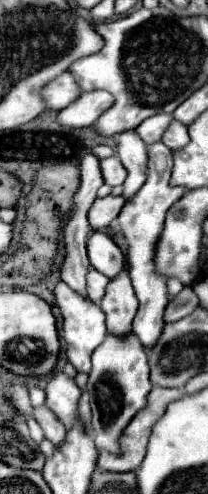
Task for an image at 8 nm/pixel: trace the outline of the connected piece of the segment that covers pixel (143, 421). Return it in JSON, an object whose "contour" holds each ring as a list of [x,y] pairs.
{"contour":[[[152,387],[148,395],[148,405],[130,421],[130,425],[122,433],[122,455],[106,455],[106,451],[100,453],[98,469],[116,473],[136,471],[146,455],[146,445],[154,423],[164,415],[168,403],[182,397],[184,397],[182,389]]]}

